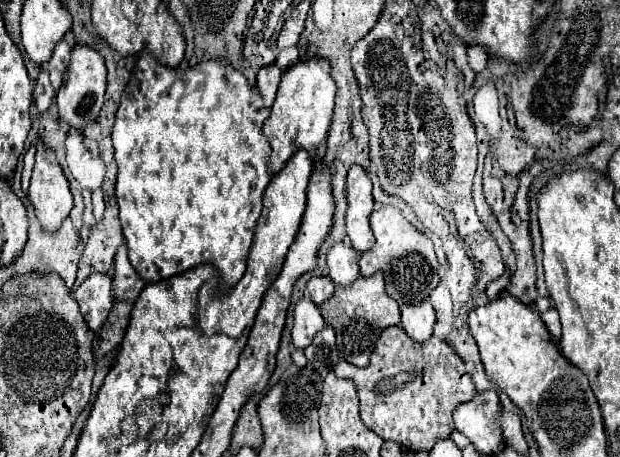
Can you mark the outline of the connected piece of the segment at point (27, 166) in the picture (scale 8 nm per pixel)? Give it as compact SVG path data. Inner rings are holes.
M32 144L24 156L24 170L22 170L22 178L26 178L26 182L30 182L30 174L34 168L34 156L36 156L36 144Z

